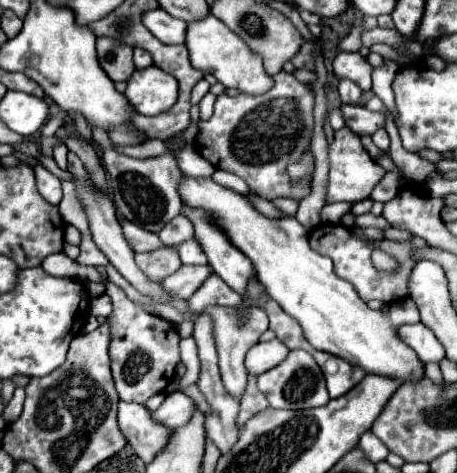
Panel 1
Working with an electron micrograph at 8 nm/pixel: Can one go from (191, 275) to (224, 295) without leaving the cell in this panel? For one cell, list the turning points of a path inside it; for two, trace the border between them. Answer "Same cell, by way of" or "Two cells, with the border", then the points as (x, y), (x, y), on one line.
Two cells, with the border (188, 300), (215, 273)

